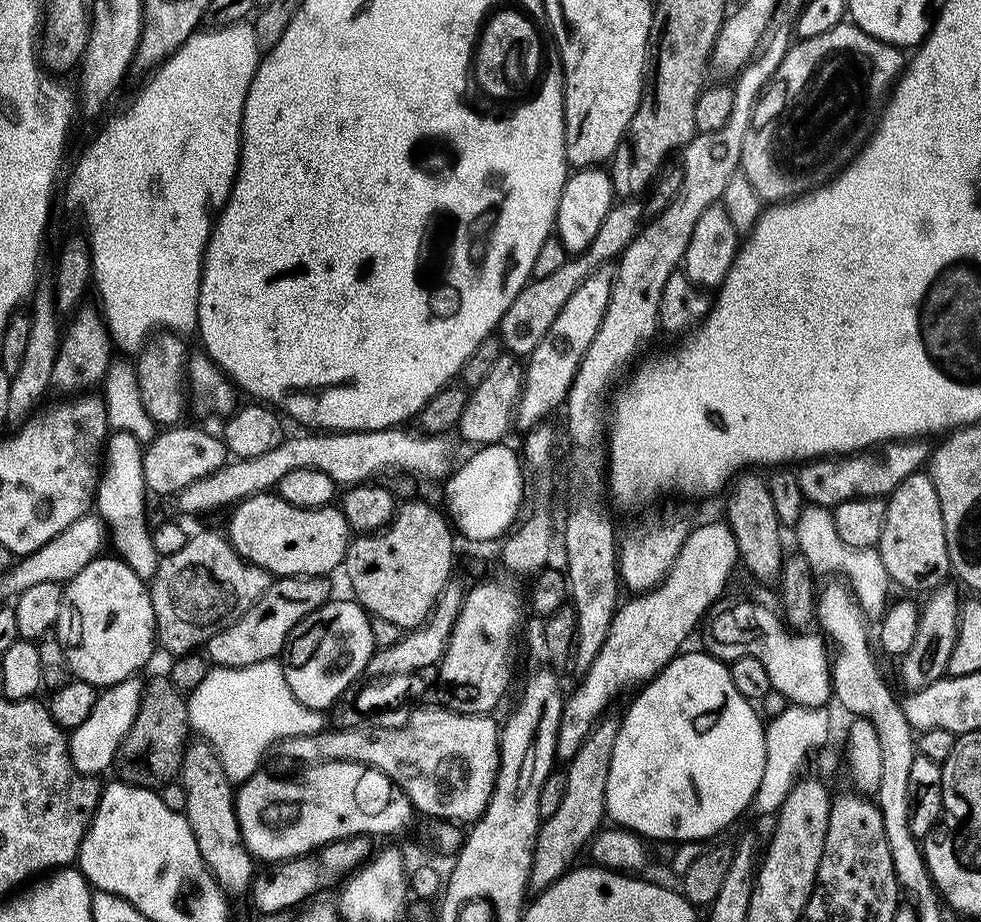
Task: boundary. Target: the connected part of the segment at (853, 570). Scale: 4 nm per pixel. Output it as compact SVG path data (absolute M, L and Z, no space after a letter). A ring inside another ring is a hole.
M828 512L801 513L795 525L794 532L800 535L798 550L806 558L806 562L812 567L813 573L837 572L846 581L855 600L864 610L869 608L883 609L889 603L888 588L890 581L888 571L882 562L879 551L876 548L855 548L846 546L842 538L834 530L834 518Z

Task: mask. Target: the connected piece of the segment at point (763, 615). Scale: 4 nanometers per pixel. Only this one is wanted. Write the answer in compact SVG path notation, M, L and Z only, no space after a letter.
M744 600L721 606L703 623L700 632L703 651L730 664L745 658L758 660L770 677L773 691L781 692L789 705L822 708L829 703L827 700L833 699L828 644L821 633L794 635L774 610L773 613L762 604Z

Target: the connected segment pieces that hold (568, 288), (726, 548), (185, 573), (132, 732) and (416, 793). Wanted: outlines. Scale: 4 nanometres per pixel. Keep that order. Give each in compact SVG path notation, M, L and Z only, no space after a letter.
M624 198L613 203L598 234L594 234L594 242L590 242L590 246L584 253L575 258L569 258L556 273L550 274L550 278L531 279L524 285L524 289L516 295L514 302L510 302L506 314L502 314L498 325L498 335L505 353L517 358L529 356L534 350L534 346L538 346L538 342L542 342L542 338L546 338L546 330L550 330L550 322L554 322L554 318L558 318L562 306L566 306L570 294L574 294L574 290L578 290L580 283L591 272L611 265L626 250L626 246L630 246L630 242L642 227L640 202L636 198Z
M720 519L700 524L689 531L682 542L682 550L678 550L678 558L674 558L670 570L655 588L633 595L628 598L632 600L625 604L623 601L617 607L612 613L606 642L602 642L598 654L587 665L584 681L572 697L569 695L565 699L556 735L556 754L561 761L571 760L607 713L604 711L608 703L623 688L635 689L647 684L687 645L684 643L688 635L697 631L702 617L709 611L708 606L720 600L718 598L732 576L732 567L737 567L739 558L740 551L728 523Z
M200 532L189 535L186 546L160 558L158 570L150 581L156 639L159 647L173 657L193 651L196 643L207 645L208 639L230 626L268 589L270 573L244 560L223 535Z
M166 676L143 685L137 716L116 752L114 771L125 784L160 790L180 775L184 750L190 743L188 702Z
M416 706L409 707L407 710L392 712L390 719L393 720L393 724L376 724L373 728L344 728L341 732L325 730L323 732L315 732L309 736L291 736L285 740L277 740L266 753L267 763L272 763L273 766L271 765L271 767L276 770L296 770L301 765L321 764L322 762L334 762L335 760L349 760L350 762L358 762L359 764L368 764L371 768L382 770L382 774L389 776L403 790L408 801L412 803L413 809L419 815L421 812L424 816L437 816L438 819L436 820L440 822L459 822L464 826L471 825L473 822L479 820L480 816L486 810L486 806L490 802L492 791L496 785L496 775L500 769L500 728L498 727L497 721L495 724L492 721L493 717L491 715L475 716L474 714L458 713L448 706L446 708L414 707Z

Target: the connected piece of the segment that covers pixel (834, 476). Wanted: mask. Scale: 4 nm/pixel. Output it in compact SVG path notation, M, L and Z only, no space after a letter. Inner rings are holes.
M918 438L891 441L883 447L882 456L859 452L801 463L796 472L800 493L809 505L817 504L815 507L820 510L831 510L837 504L852 500L856 495L887 497L902 481L919 471L928 462L930 448L925 444L927 444L925 441Z

